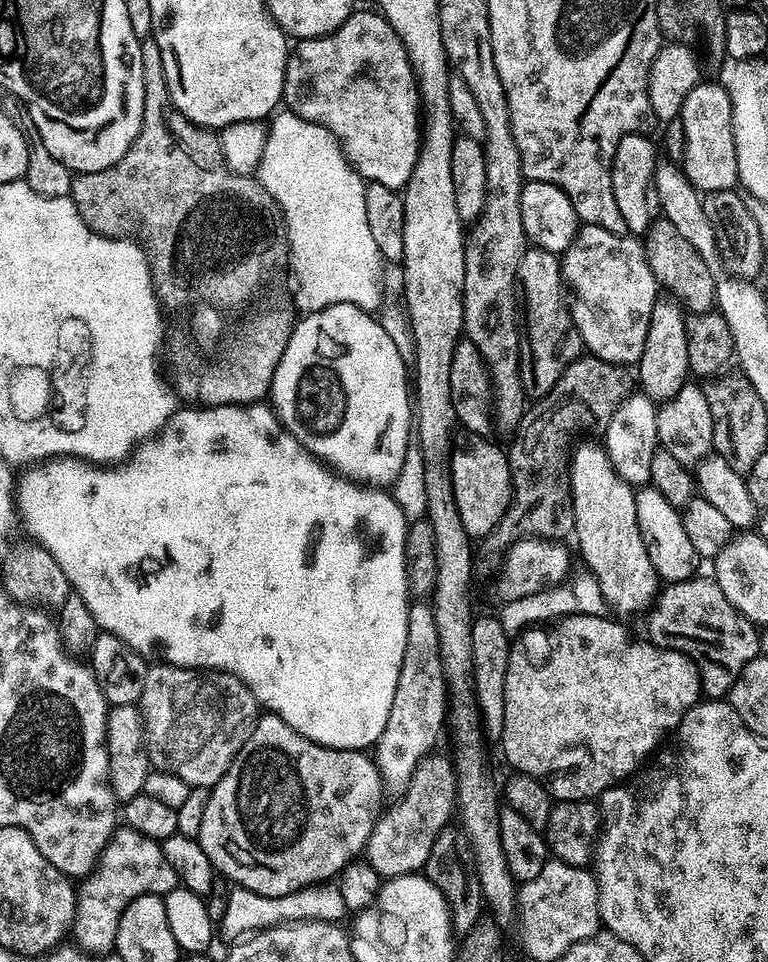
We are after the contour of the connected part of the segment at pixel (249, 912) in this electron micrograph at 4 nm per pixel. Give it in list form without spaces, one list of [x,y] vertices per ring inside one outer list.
[[[232,886],[229,889],[227,889],[224,901],[224,913],[218,921],[219,935],[221,932],[228,939],[228,942],[239,941],[253,932],[259,932],[261,928],[275,928],[277,924],[287,924],[293,920],[330,920],[340,922],[343,921],[343,916],[346,916],[342,894],[339,887],[336,886],[299,888],[296,892],[291,892],[278,898],[254,894],[250,890],[239,886]]]

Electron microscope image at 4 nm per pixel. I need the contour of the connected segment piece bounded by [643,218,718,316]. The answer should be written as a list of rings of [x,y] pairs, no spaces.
[[[657,218],[652,223],[643,246],[657,285],[675,296],[685,313],[701,316],[703,312],[711,312],[716,308],[717,273],[712,272],[702,258],[698,258],[698,250],[694,250],[694,246],[690,246],[690,242],[686,242],[686,238],[682,238],[682,234],[678,234],[668,220]]]

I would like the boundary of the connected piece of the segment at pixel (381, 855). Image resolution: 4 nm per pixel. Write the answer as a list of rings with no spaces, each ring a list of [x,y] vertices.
[[[429,754],[421,758],[414,770],[414,774],[410,778],[410,782],[406,786],[406,790],[399,793],[397,800],[400,801],[392,809],[389,807],[381,815],[380,819],[376,821],[374,830],[368,839],[368,844],[364,847],[362,853],[363,859],[366,860],[369,856],[372,856],[372,861],[367,864],[382,878],[419,873],[426,861],[430,858],[430,850],[434,846],[434,838],[438,838],[438,834],[443,828],[449,827],[451,820],[448,819],[451,816],[453,819],[454,813],[457,811],[457,767],[451,755],[436,755]]]

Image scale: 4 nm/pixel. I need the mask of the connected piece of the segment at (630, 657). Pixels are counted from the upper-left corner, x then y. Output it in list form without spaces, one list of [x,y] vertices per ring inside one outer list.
[[[607,615],[570,616],[559,625],[561,628],[557,632],[547,632],[549,629],[544,626],[525,628],[511,641],[508,650],[504,725],[502,726],[502,734],[498,737],[498,744],[504,747],[504,756],[508,759],[508,764],[512,770],[521,776],[534,778],[548,791],[548,795],[557,801],[592,800],[599,797],[600,793],[607,788],[627,781],[661,747],[665,737],[679,726],[680,719],[684,717],[686,710],[693,708],[702,696],[700,677],[696,671],[695,663],[683,652],[676,652],[673,648],[657,648],[655,644],[645,642],[643,639],[641,639],[642,641],[635,640],[628,633],[626,625],[608,619]]]

